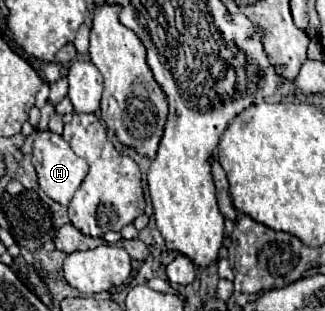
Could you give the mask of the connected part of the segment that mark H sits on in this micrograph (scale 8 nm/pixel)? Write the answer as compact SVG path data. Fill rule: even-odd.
M36 132L36 138L34 138L34 152L32 152L32 164L36 168L36 174L38 174L38 184L40 188L58 204L62 206L68 206L74 192L80 188L82 180L86 178L88 174L88 164L84 158L76 156L74 150L70 148L70 144L58 136L58 134L52 134L52 132Z

